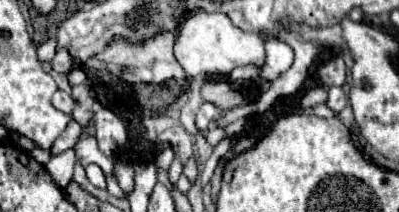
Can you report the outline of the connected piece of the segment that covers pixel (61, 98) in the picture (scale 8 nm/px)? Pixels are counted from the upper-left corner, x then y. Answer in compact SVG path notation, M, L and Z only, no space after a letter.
M56 91L54 93L54 97L52 97L52 105L58 109L58 111L62 111L62 113L72 113L74 111L74 99L68 95L68 93L64 93L64 91Z

